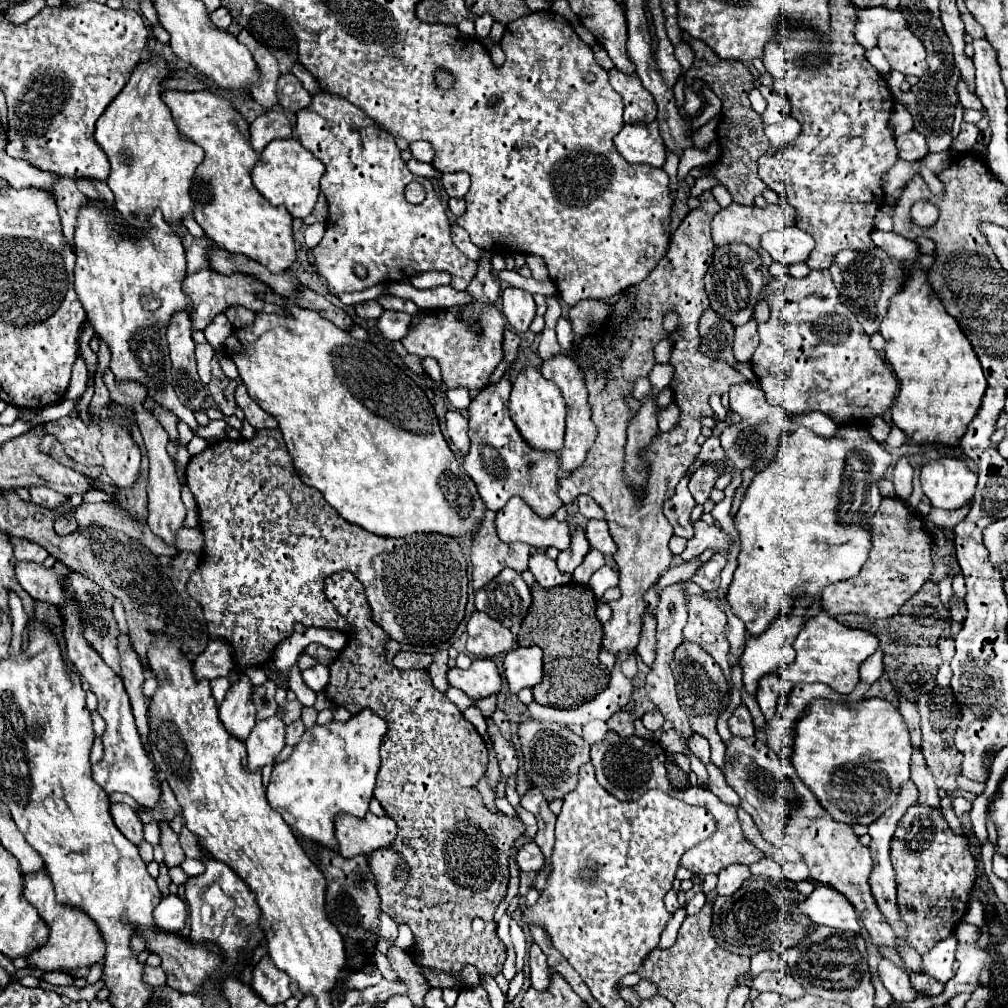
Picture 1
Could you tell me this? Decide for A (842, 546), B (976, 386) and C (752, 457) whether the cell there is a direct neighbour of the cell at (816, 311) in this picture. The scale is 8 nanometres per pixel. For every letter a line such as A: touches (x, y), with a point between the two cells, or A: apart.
A: touches (853, 424)
B: touches (895, 378)
C: touches (775, 404)

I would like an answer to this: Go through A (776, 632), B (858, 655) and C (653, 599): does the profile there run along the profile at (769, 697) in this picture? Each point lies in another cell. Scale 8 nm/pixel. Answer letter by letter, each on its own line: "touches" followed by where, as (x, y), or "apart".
A: touches (762, 678)
B: touches (785, 679)
C: apart

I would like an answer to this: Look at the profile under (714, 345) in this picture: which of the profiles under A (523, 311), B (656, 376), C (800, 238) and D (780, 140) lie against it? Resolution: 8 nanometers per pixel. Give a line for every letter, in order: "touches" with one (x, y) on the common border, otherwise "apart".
A: apart
B: apart
C: apart
D: apart

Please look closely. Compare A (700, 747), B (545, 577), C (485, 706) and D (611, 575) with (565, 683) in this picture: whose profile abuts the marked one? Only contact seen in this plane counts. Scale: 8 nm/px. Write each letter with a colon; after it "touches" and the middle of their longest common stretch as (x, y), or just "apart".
A: apart
B: touches (551, 587)
C: apart
D: touches (592, 591)

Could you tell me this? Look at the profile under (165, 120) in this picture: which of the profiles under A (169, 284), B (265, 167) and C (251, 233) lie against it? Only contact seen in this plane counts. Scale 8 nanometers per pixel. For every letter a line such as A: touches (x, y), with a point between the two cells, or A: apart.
A: touches (149, 222)
B: apart
C: touches (183, 137)

